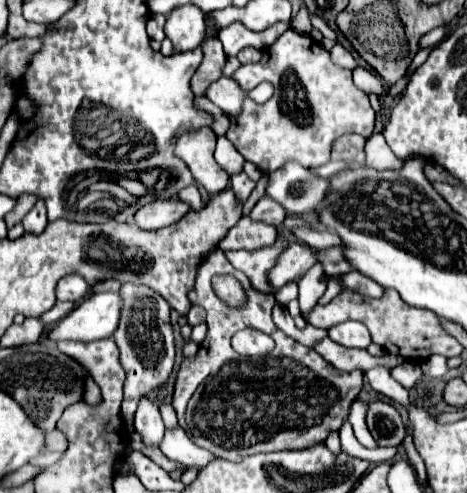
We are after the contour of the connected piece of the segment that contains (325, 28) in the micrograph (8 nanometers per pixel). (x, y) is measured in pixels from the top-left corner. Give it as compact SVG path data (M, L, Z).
M310 16L310 21L313 27L318 29L325 38L330 38L337 41L337 34L320 16Z

